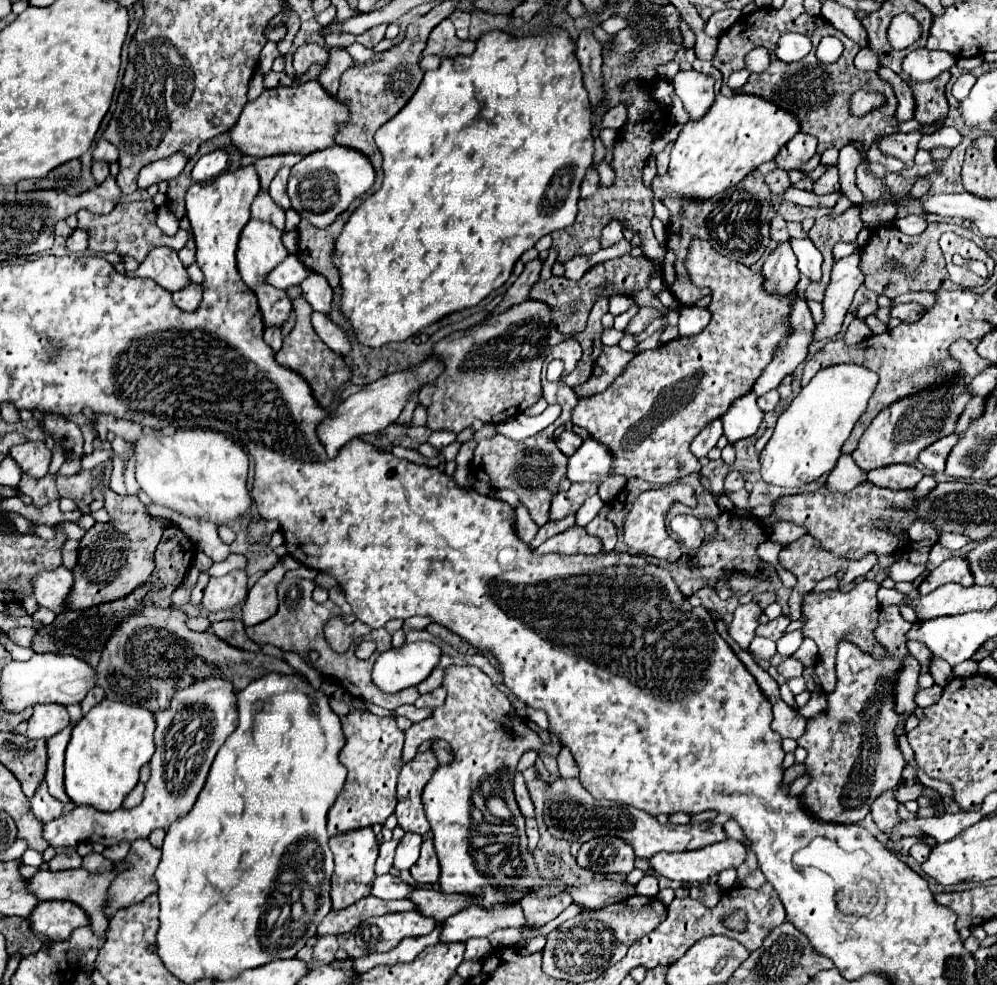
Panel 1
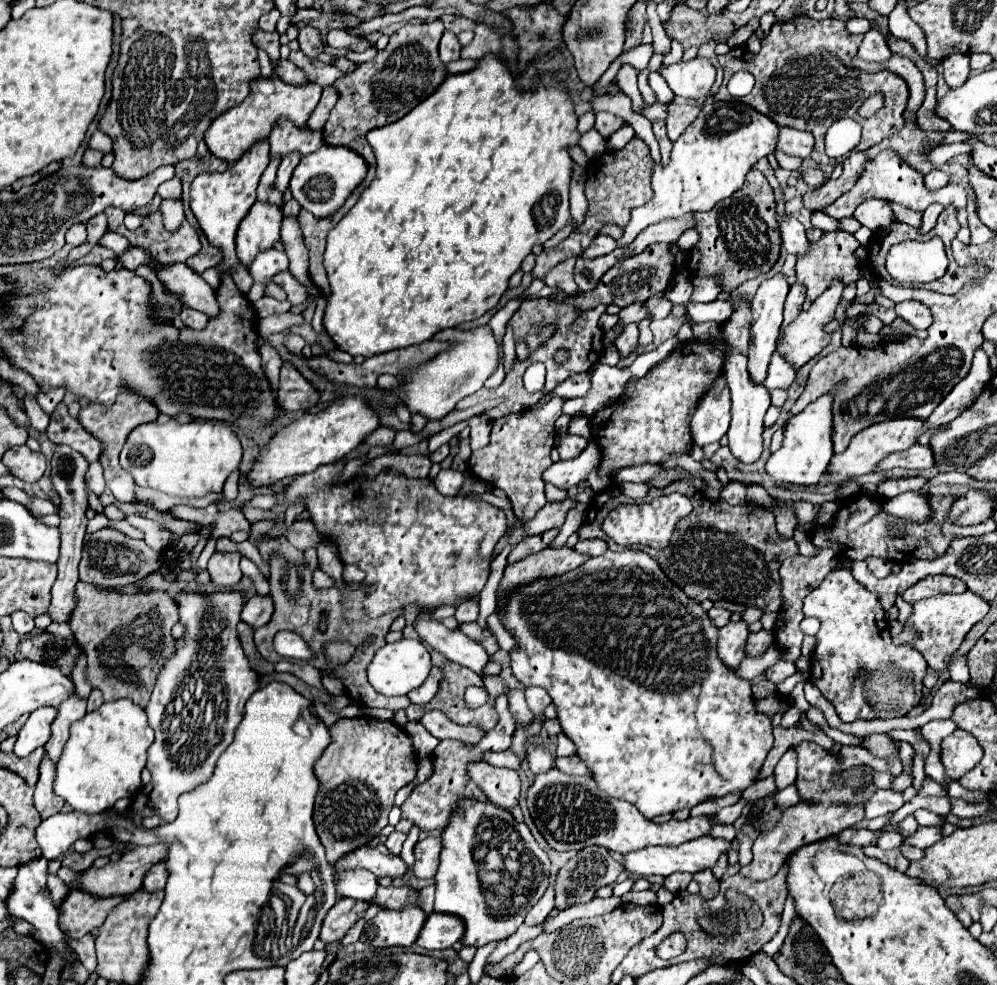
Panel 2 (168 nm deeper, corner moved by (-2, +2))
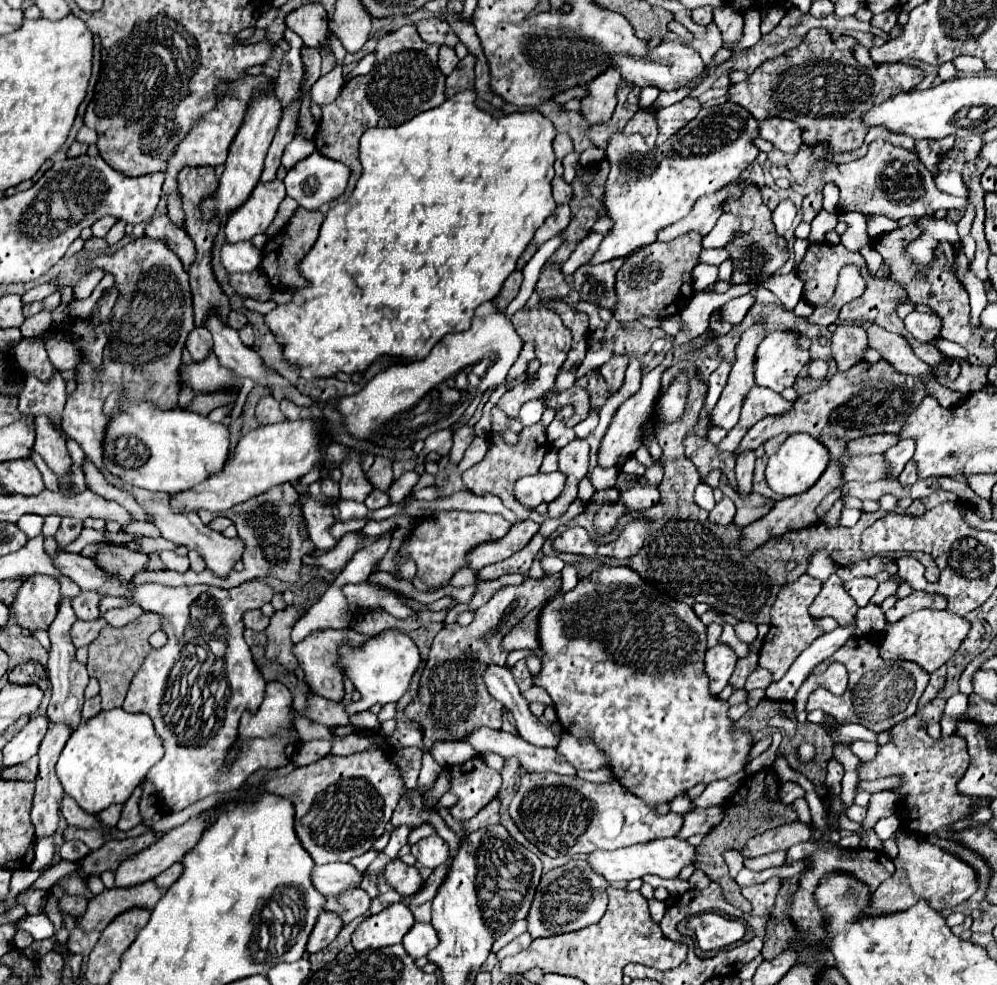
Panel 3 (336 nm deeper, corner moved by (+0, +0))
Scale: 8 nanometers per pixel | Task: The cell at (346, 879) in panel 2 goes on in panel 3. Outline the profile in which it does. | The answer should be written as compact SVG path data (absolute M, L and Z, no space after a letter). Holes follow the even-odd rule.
M324 864L312 868L312 884L320 894L340 894L356 888L362 874L352 864Z

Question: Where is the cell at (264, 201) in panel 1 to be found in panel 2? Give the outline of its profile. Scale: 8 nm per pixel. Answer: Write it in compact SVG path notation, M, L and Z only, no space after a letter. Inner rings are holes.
M270 160L268 168L264 170L264 174L260 178L260 184L258 184L258 200L282 208L282 192L278 192L278 188L274 186L278 164L280 164L280 160Z

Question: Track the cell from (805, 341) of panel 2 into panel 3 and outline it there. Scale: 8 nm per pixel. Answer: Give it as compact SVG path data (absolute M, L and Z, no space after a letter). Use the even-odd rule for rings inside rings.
M774 330L770 332L758 346L756 350L756 370L754 370L754 378L756 378L756 386L764 386L770 388L774 392L782 392L784 388L792 386L796 382L798 372L810 362L810 354L808 350L800 350L796 346L796 340L800 336L796 332L780 332Z

